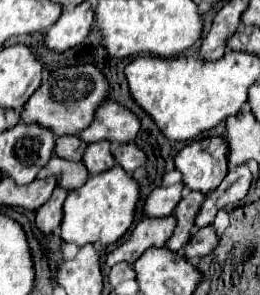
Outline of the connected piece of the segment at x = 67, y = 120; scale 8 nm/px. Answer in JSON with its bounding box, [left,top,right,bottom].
[23,64,109,136]

